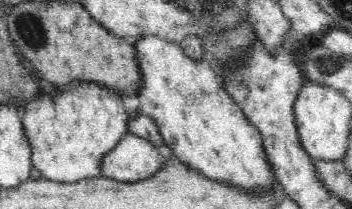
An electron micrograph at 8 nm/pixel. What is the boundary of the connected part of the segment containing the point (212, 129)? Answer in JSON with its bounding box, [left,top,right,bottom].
[133,34,273,188]

